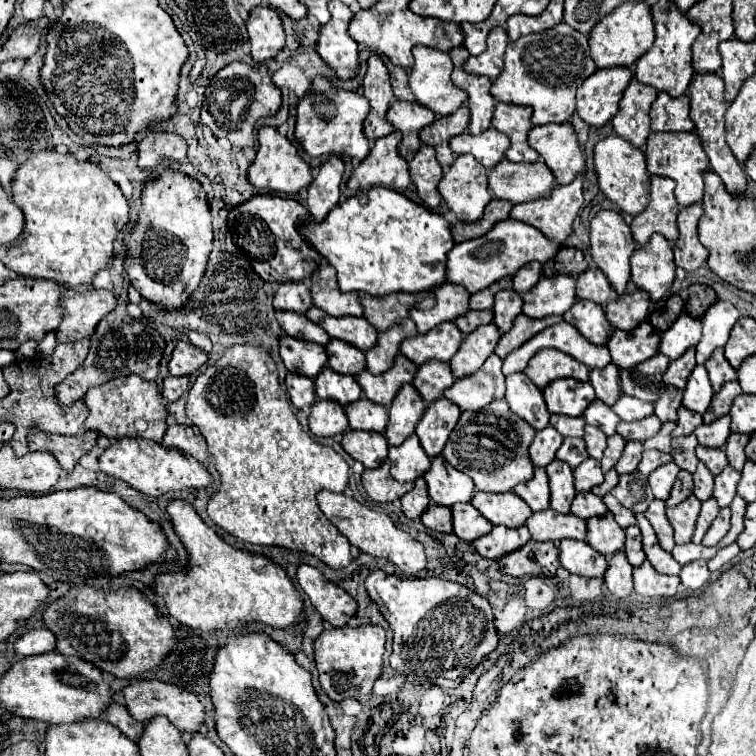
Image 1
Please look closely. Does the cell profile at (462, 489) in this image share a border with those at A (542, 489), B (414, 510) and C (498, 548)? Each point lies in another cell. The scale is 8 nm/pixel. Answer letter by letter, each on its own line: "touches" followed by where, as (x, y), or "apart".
A: apart
B: touches (427, 488)
C: apart

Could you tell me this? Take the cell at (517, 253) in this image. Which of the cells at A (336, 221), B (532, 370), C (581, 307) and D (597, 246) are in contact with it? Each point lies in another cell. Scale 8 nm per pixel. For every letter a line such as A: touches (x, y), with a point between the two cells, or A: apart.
A: touches (445, 261)
B: apart
C: apart
D: apart

